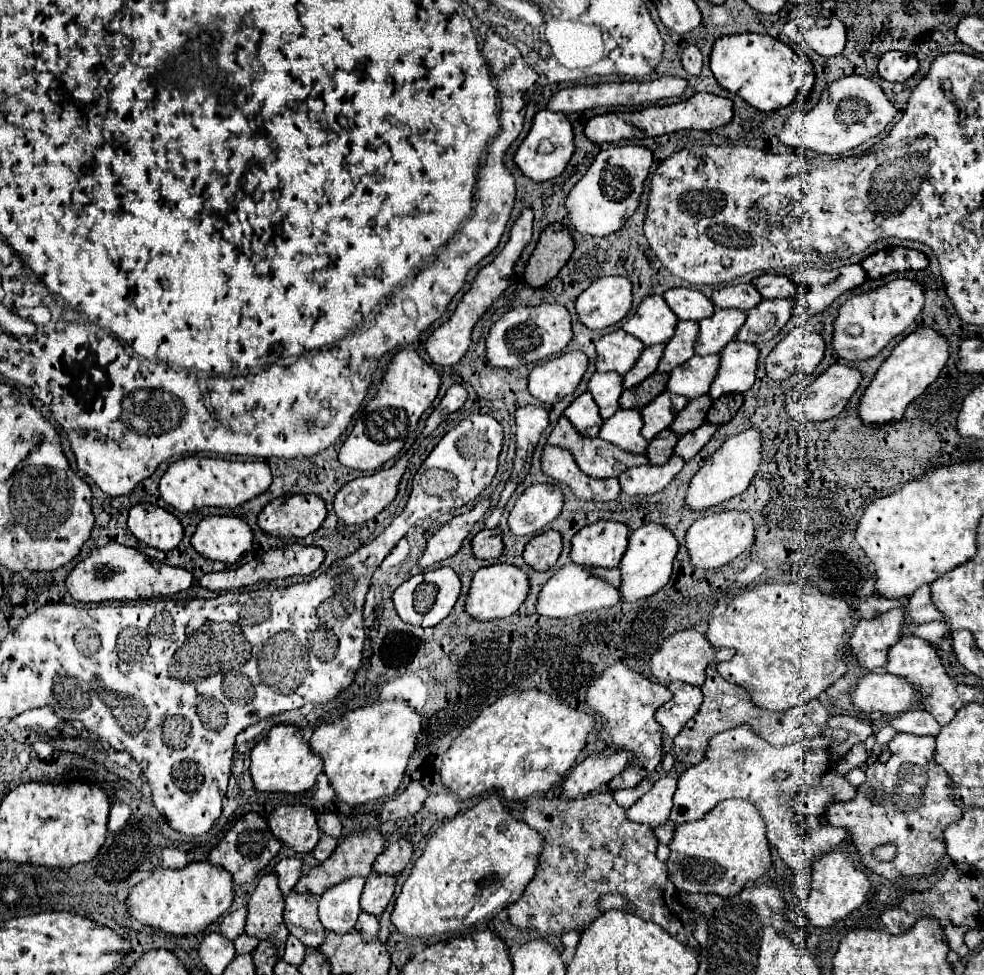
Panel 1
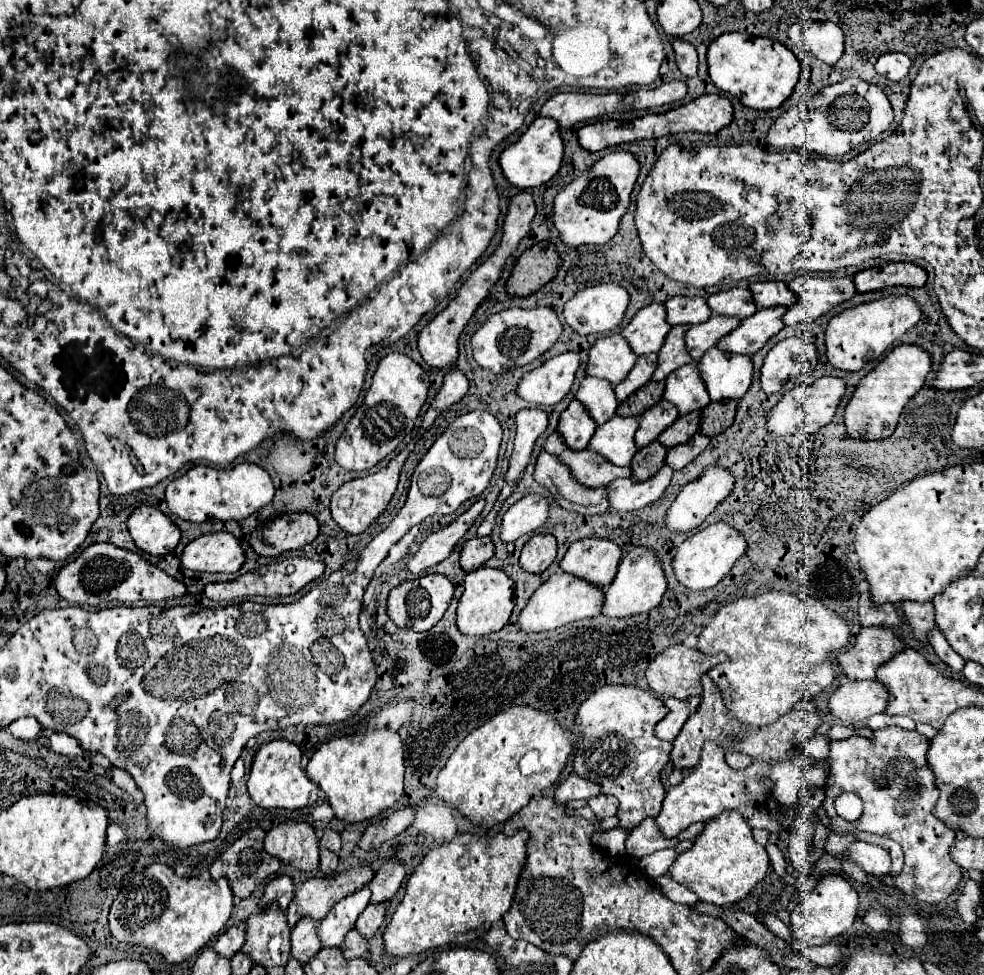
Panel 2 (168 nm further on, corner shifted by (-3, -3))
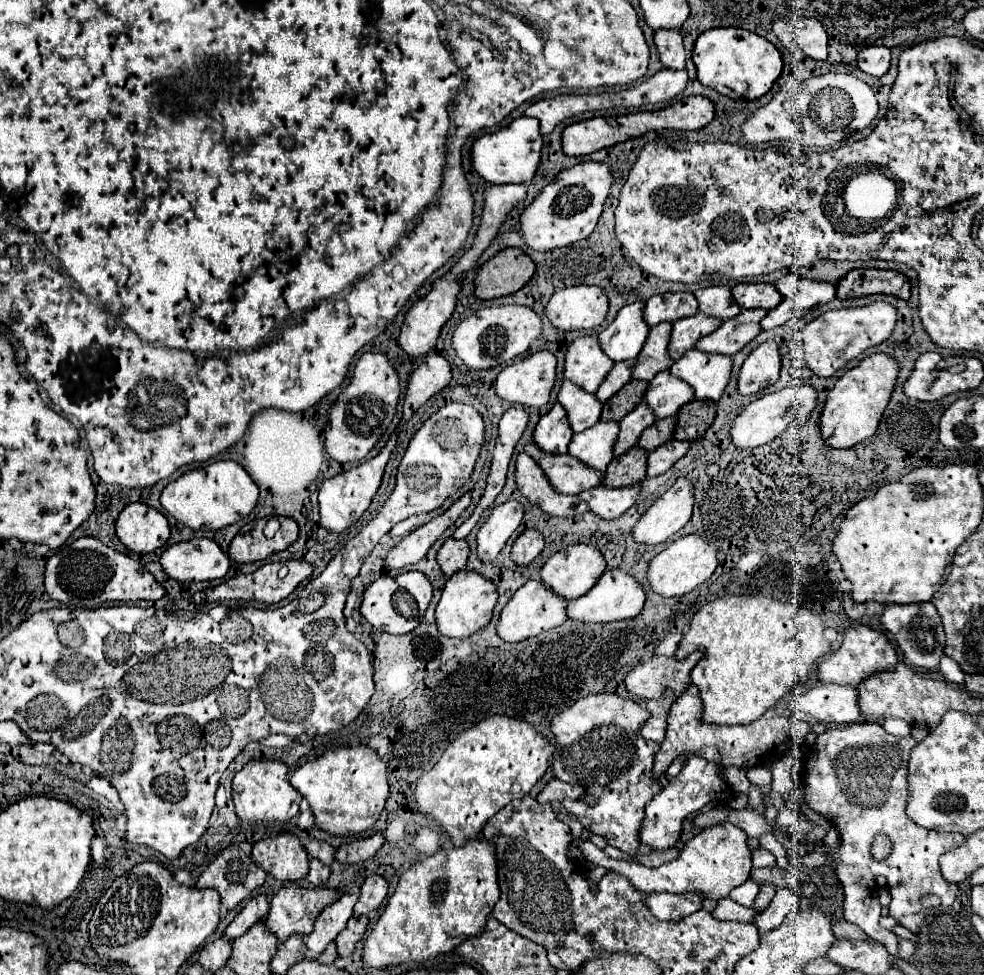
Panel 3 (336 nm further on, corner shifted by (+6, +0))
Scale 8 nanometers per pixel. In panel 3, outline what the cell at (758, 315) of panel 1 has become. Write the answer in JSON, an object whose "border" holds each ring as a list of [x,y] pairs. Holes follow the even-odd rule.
{"border":[[[741,309],[741,313],[733,319],[721,323],[721,327],[707,337],[697,341],[699,351],[735,355],[741,351],[751,339],[761,333],[761,319],[767,315],[765,309]]]}

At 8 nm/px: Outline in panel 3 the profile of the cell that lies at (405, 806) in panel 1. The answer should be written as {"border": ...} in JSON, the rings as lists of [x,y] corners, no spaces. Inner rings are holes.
{"border":[[[377,831],[371,837],[365,837],[363,841],[355,839],[355,841],[343,843],[337,849],[335,859],[341,863],[361,863],[361,861],[373,857],[383,843],[385,843],[385,835],[383,835],[383,831]]]}

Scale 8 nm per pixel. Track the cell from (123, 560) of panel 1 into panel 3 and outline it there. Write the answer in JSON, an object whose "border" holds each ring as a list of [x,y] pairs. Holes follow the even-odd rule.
{"border":[[[81,537],[65,551],[49,557],[45,567],[45,589],[51,599],[73,609],[95,609],[107,601],[157,601],[165,595],[165,589],[143,565],[139,565],[139,561],[103,545],[95,537]]]}

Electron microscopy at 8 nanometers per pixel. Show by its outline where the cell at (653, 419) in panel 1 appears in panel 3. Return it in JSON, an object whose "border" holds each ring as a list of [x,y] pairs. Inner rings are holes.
{"border":[[[643,401],[639,403],[631,413],[627,413],[623,417],[623,421],[619,423],[621,431],[619,431],[619,437],[617,437],[617,445],[615,445],[615,455],[623,455],[629,447],[637,445],[639,443],[639,437],[641,433],[651,427],[655,423],[655,415],[651,411],[651,407]]]}

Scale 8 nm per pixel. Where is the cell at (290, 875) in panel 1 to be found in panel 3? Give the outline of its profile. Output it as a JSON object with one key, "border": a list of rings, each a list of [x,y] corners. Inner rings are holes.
{"border":[[[255,895],[249,899],[249,903],[243,907],[243,911],[233,919],[233,923],[225,929],[225,937],[229,941],[237,939],[239,935],[243,935],[251,925],[255,925],[257,921],[265,919],[271,907],[271,895]]]}

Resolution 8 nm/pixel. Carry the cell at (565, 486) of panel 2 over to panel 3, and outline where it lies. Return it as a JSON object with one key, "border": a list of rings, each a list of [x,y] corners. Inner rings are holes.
{"border":[[[519,453],[517,457],[517,487],[523,495],[529,497],[531,503],[539,505],[549,515],[573,517],[587,511],[587,503],[579,495],[561,495],[557,493],[539,463],[527,453]]]}

